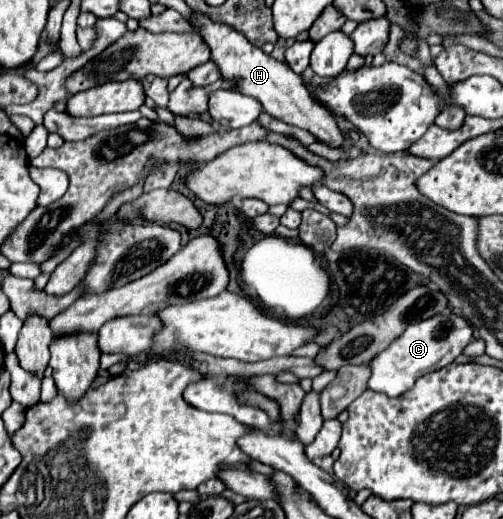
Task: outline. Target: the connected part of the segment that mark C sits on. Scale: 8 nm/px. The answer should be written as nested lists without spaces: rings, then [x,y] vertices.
[[[445,313],[445,315],[437,315],[425,321],[413,323],[385,351],[373,357],[373,361],[369,363],[371,377],[367,381],[367,389],[385,393],[387,397],[397,397],[405,393],[407,389],[411,389],[415,381],[423,377],[425,373],[437,371],[453,363],[469,345],[471,337],[473,337],[471,325],[463,317],[453,315],[453,313]]]

